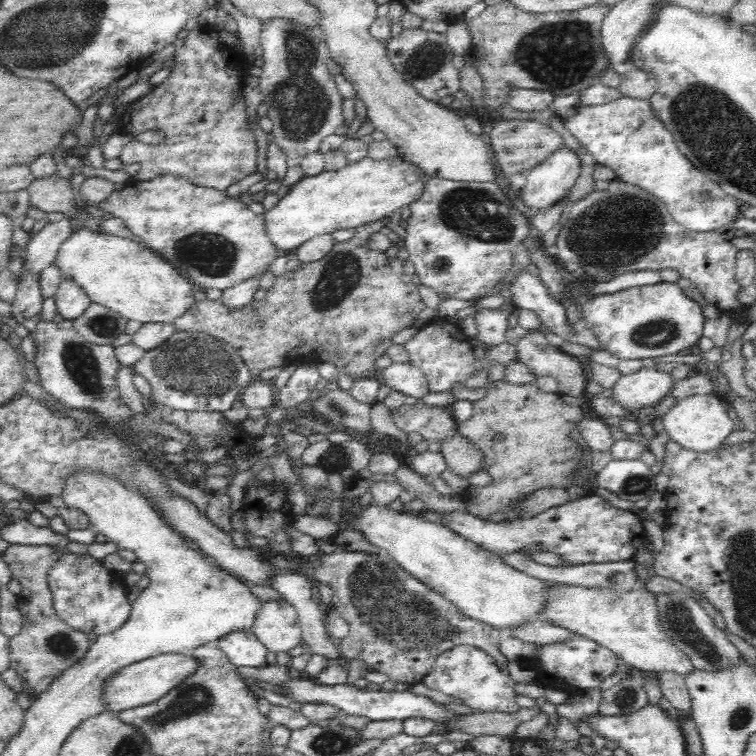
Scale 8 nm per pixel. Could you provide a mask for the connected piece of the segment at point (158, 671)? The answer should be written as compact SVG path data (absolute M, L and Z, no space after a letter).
M176 653L161 654L116 670L102 686L104 711L119 713L162 698L166 692L170 692L174 686L178 686L186 676L190 676L199 667L196 659L197 654L192 656Z

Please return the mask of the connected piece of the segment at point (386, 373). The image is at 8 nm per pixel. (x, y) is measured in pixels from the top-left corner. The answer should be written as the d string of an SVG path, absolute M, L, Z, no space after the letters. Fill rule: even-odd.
M393 362L388 368L377 370L376 377L382 384L388 385L392 391L402 393L405 398L409 396L422 401L431 393L428 379L422 370L410 363Z

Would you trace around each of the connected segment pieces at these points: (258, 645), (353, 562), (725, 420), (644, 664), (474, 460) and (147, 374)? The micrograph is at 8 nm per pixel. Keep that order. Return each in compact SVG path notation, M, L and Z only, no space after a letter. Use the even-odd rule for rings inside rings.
M253 631L231 632L219 640L219 648L235 667L262 668L268 665L268 651Z
M342 550L326 554L317 566L308 561L307 567L311 573L313 567L316 568L315 579L333 588L331 602L338 615L345 618L349 624L349 633L337 644L339 656L342 656L343 662L358 658L358 660L364 660L370 670L387 674L388 680L392 682L413 685L428 674L440 654L452 649L453 646L468 645L485 650L495 658L497 665L505 672L509 660L499 649L499 642L505 634L461 614L455 605L400 568L397 562L387 554Z
M696 394L678 401L678 404L663 416L662 424L672 441L688 450L706 454L720 448L722 442L735 431L725 403L728 401L718 394Z
M550 583L551 597L544 608L545 620L555 622L577 632L612 651L622 662L652 673L674 672L684 677L695 666L692 661L666 636L657 606L657 595L638 588L633 591L616 589L587 589Z
M460 433L441 442L440 451L444 456L447 470L465 479L482 471L484 460L486 460L484 453L475 444L462 437Z
M176 331L161 346L146 352L132 368L134 375L142 376L150 384L156 401L186 412L231 410L240 392L252 383L250 370L234 347L199 331Z

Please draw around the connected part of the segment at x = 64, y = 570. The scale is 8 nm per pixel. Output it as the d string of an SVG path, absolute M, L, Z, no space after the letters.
M64 554L55 562L48 575L48 584L53 596L53 610L66 625L74 632L80 631L85 635L96 634L101 637L105 634L116 632L127 620L132 612L129 593L126 594L126 588L118 582L112 580L111 570L108 570L100 560L85 555Z

